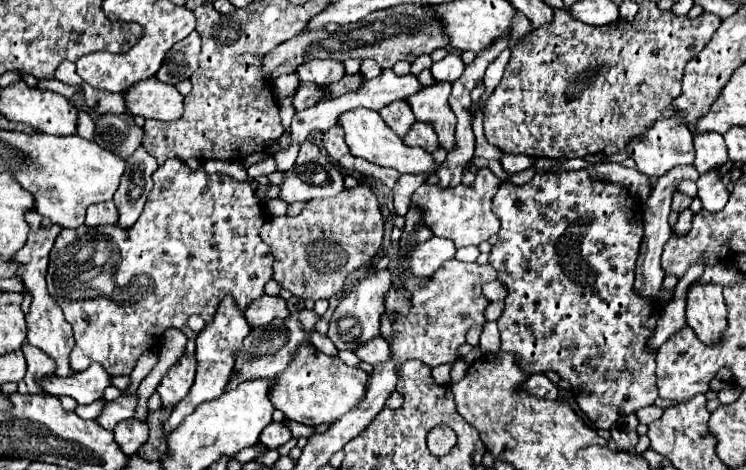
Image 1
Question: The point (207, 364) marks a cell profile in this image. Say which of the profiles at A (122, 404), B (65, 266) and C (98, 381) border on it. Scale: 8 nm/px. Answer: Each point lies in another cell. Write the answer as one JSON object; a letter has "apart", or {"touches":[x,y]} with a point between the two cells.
{"A":"apart","B":{"touches":[221,304]},"C":"apart"}

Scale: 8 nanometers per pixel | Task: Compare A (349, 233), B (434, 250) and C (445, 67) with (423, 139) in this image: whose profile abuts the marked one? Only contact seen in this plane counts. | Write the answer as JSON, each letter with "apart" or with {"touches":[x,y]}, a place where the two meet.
{"A":"apart","B":"apart","C":"apart"}

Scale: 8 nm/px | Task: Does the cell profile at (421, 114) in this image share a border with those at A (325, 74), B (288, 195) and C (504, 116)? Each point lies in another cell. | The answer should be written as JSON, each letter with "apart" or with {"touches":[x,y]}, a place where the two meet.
{"A":"apart","B":"apart","C":"apart"}

